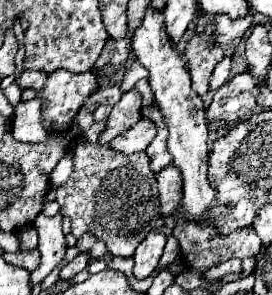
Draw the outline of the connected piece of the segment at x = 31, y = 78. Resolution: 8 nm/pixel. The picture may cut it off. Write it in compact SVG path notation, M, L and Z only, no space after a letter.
M24 71L16 83L18 83L20 89L34 89L34 91L38 91L46 83L46 79L48 79L48 75L44 71Z

